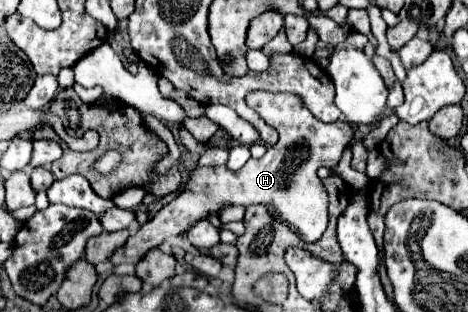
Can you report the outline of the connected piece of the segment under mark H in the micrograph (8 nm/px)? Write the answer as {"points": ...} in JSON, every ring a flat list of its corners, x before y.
{"points":[[253,91,247,95,247,103,277,129,279,141,271,145,266,153,258,159,251,157,239,171,221,167,197,167,189,181,183,185,179,195,167,203,153,221,141,225,141,229,127,239,127,243,113,253,111,263,139,263,143,255,155,247,159,247,167,239,175,235,183,235,191,225,199,219,207,219,213,213,219,213,227,205,251,205,261,203,271,209,271,215,281,223,287,223,306,243,319,240,327,229,327,191,323,181,317,177,319,167,335,167,343,149,353,139,353,129,345,121,323,123,315,119,297,99,289,93,267,93]]}

